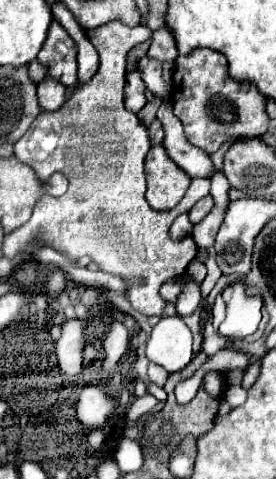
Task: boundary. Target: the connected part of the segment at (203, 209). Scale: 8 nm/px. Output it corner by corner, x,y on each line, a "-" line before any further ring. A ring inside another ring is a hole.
208,195
208,197
204,197
202,199
202,203
196,203
194,207
192,207
192,211
190,211
190,221
196,225
196,223
200,223
210,211
212,211
212,207
214,207
214,201
212,201
212,197

